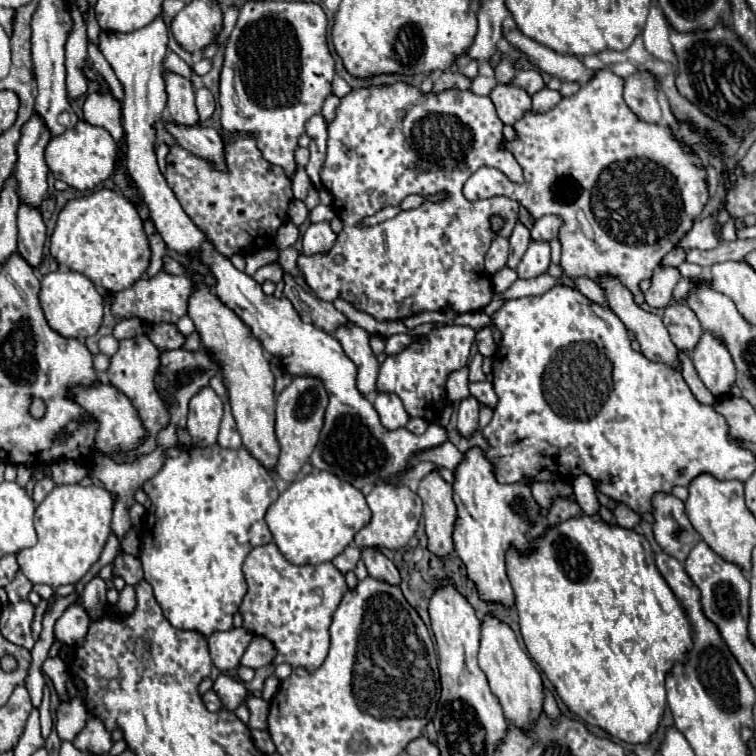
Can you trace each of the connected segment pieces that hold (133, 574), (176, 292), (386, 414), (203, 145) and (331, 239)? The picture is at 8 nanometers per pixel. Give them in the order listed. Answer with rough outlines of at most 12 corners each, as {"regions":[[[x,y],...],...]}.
{"regions":[[[119,552],[113,574],[135,586],[143,578],[141,560]],[[161,270],[111,294],[111,314],[175,324],[193,282]],[[377,392],[373,402],[387,430],[403,428],[409,414],[395,394]],[[167,122],[181,148],[225,170],[223,138],[215,128]],[[329,222],[309,224],[303,252],[327,252],[335,244]]]}

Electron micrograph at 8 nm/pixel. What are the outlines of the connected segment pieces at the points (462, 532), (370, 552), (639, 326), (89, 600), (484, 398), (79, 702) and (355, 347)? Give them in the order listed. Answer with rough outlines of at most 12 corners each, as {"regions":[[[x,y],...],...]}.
{"regions":[[[479,446],[455,468],[453,544],[483,600],[513,606],[511,544],[545,532],[531,484]],[[361,548],[369,576],[399,584],[395,564],[379,550]],[[597,276],[609,308],[653,362],[681,370],[661,318],[615,276]],[[99,574],[83,590],[81,602],[93,620],[105,614],[105,580]],[[491,382],[471,384],[483,406],[495,408],[497,394]],[[81,696],[59,702],[55,728],[71,742],[85,728]],[[345,324],[335,332],[345,354],[357,364],[357,388],[369,396],[379,362],[369,334]]]}

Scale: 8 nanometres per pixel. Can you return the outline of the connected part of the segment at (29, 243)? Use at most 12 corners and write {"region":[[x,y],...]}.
{"region":[[19,206],[19,254],[37,266],[43,256],[41,210]]}

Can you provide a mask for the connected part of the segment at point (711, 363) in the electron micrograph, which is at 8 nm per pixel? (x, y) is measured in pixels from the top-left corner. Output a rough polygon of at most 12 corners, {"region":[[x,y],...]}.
{"region":[[703,330],[691,360],[713,396],[729,394],[735,364]]}

